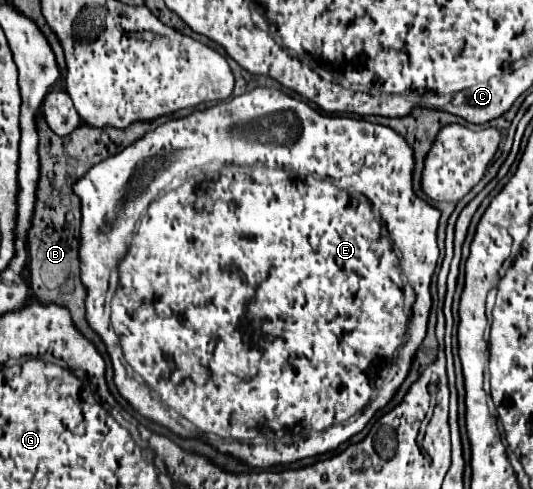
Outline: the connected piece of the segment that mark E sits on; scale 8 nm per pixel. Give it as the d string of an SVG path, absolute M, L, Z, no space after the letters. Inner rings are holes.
M257 87L253 91L247 91L239 97L231 97L227 101L221 101L213 107L207 107L203 111L193 111L191 115L187 117L181 117L181 119L171 119L163 125L159 125L155 131L147 133L145 137L141 137L139 141L135 141L133 145L129 145L127 149L123 149L121 153L97 163L95 167L91 167L75 185L73 185L73 191L79 195L81 199L81 213L83 213L83 219L81 219L81 249L79 249L79 257L81 257L81 281L85 281L89 293L87 293L87 321L89 325L93 325L93 329L103 337L105 345L107 345L107 351L111 355L111 361L113 361L113 369L115 369L115 385L117 389L121 391L121 395L145 417L153 419L155 423L161 423L165 427L169 427L171 431L175 431L177 435L183 435L183 437L193 437L193 435L199 435L199 437L207 437L203 433L215 433L227 441L209 441L213 443L219 451L223 453L231 453L235 457L239 457L241 461L249 463L251 467L271 467L271 465L277 465L277 463L293 463L297 459L303 459L303 457L313 457L313 455L319 455L319 453L325 453L325 451L331 451L331 449L337 449L343 441L347 441L349 437L353 437L355 433L359 433L367 423L369 419L381 409L387 405L387 401L393 397L393 393L397 391L397 387L401 385L401 381L405 379L407 371L409 371L409 361L413 357L413 353L419 349L423 337L425 337L425 329L427 329L427 317L429 317L429 309L431 309L431 297L429 297L429 283L431 283L431 275L435 271L435 265L437 265L437 257L439 257L439 249L437 249L437 223L439 223L439 209L427 205L425 201L421 201L413 189L411 189L411 173L413 173L413 149L409 149L409 145L405 143L405 139L395 133L393 129L385 127L385 125L375 125L375 123L369 123L365 119L353 119L353 117L327 117L327 115L321 115L319 111L311 109L307 103L299 101L299 99L293 99L289 95L285 95L283 91L279 89L267 89L267 87ZM373 209L379 209L379 217L375 217ZM117 265L117 271L119 271L119 287L117 287L117 293L111 301L111 309L107 309L107 289L109 289L109 275L111 275L111 269ZM401 273L407 277L409 285L415 287L415 303L413 303L413 313L407 317L403 313L403 283L401 283ZM161 399L171 407L175 409L177 413L181 413L185 419L189 419L201 433L193 433L193 431L187 431L185 427L179 425L177 419L171 417L171 411L167 409L167 405L161 401Z

